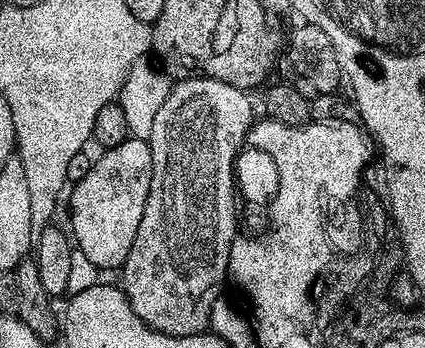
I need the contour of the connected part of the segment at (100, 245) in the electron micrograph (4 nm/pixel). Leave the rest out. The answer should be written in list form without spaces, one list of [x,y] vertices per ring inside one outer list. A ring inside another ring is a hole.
[[[128,136],[125,141],[116,146],[104,149],[103,154],[94,159],[92,168],[86,173],[85,178],[80,182],[74,183],[69,190],[69,198],[71,194],[71,228],[70,233],[73,235],[74,245],[81,252],[85,252],[86,258],[96,266],[101,272],[107,272],[107,270],[118,271],[123,265],[123,261],[129,256],[129,248],[133,248],[133,240],[137,236],[137,227],[141,224],[141,216],[145,212],[145,204],[147,203],[147,197],[149,196],[149,184],[151,183],[151,177],[153,176],[153,152],[151,151],[151,143],[146,138],[133,138]]]

